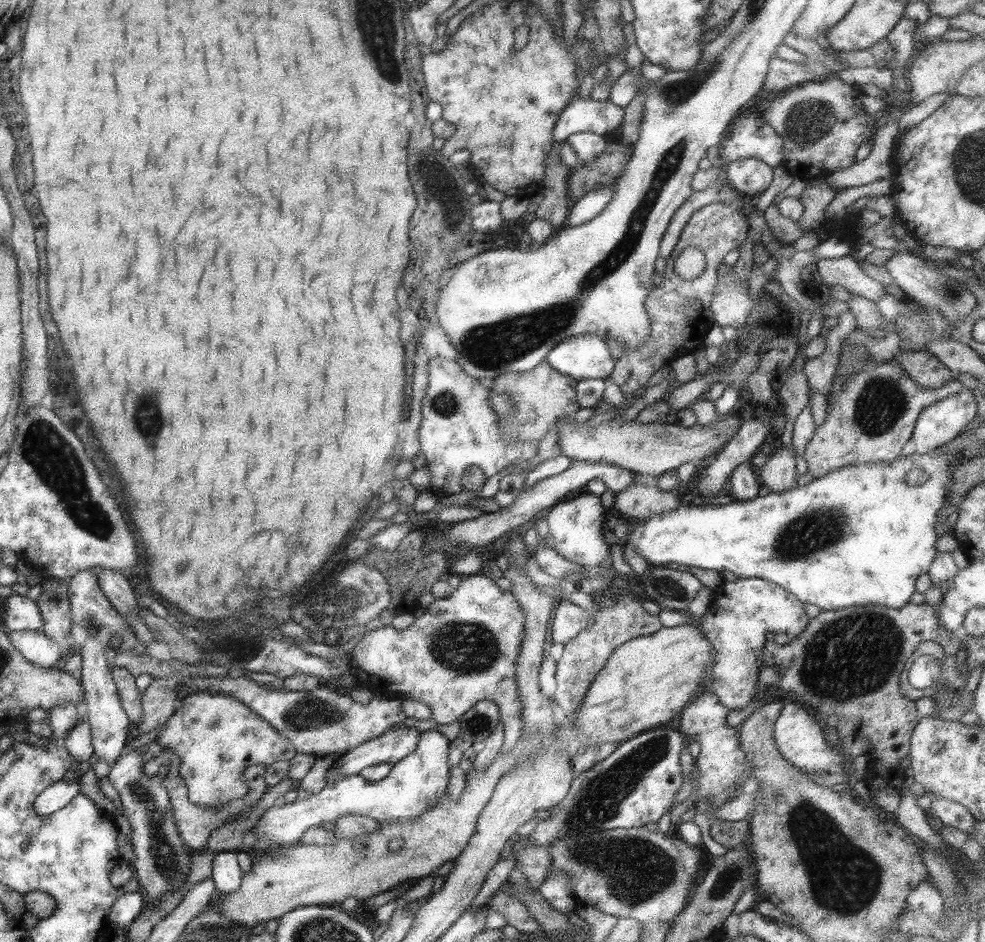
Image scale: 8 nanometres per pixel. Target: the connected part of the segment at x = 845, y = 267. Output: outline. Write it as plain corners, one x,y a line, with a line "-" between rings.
849,255
833,259
823,257
814,263
818,270
820,284
842,286
849,294
856,294
873,303
885,293
884,287
867,276
857,265
858,261

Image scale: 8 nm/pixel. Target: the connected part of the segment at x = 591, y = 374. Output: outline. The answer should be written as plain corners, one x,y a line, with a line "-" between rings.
596,334
567,338
547,352
544,361
574,381
605,380
614,365
605,341

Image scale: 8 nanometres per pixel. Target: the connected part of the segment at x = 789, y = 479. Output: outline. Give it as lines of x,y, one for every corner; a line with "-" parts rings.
778,445
757,470
757,478
769,493
781,493
795,488
798,474
795,471
795,455
791,449

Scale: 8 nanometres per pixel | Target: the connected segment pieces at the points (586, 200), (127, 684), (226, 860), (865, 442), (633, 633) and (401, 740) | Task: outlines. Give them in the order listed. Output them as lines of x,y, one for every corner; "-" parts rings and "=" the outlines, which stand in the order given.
615,184
611,187
595,187
593,191
588,191
585,196
572,203
568,209
565,225
580,226
595,218
597,213
601,212
601,209
611,200
613,188
=
110,666
113,684
118,692
118,698
125,707
125,716
129,723
137,726
141,718
140,693
136,690
134,677
125,668
=
220,852
213,857
211,865
211,880
216,892
229,894
240,885
241,869
236,861
236,852
=
870,356
866,366
863,366
862,370
856,372
854,376
848,376
844,380
840,380
840,376
832,377
830,392
826,395
828,405
825,419
821,425
815,427
813,436
809,439
801,455
807,463
806,472
813,477
819,477
841,467
895,461
897,457
901,456
901,449
905,441
909,440
919,413
926,406
963,389
961,383
951,379
941,388
921,388
912,375
901,370
893,359
875,363
=
627,593
609,608
599,610
595,607
589,622
577,633
575,638
571,638
563,645
563,653
555,662
555,689
550,698
556,720
560,723
567,722
579,711
579,705
581,705
591,681
595,679
597,673
601,671
601,667
605,665
605,660
609,659
609,655
617,647
639,636
649,636
661,627
657,615
648,614
641,607
641,603
=
409,726
389,729
338,756
332,762
332,768
337,770
341,777
347,777
358,775
360,770
368,766
395,764
415,748
419,733

